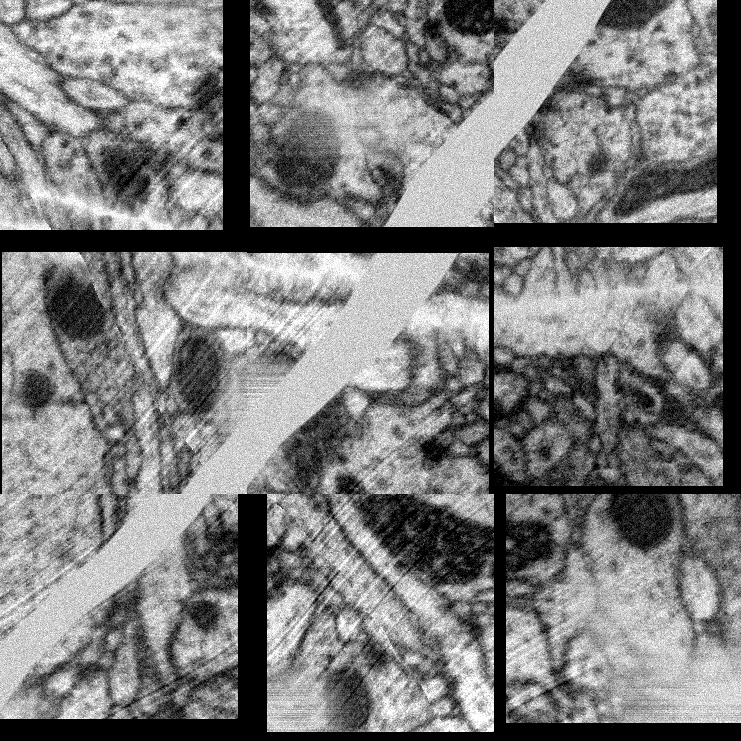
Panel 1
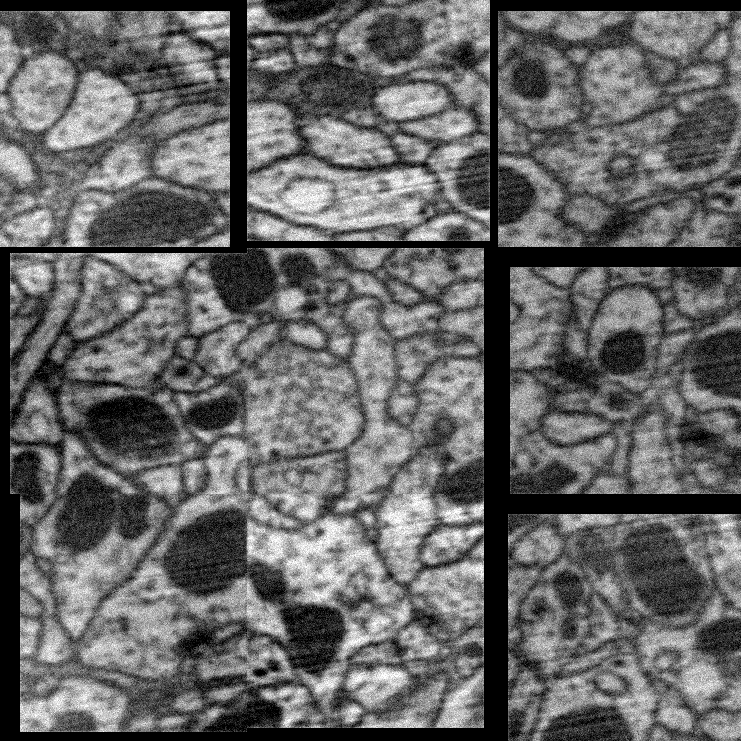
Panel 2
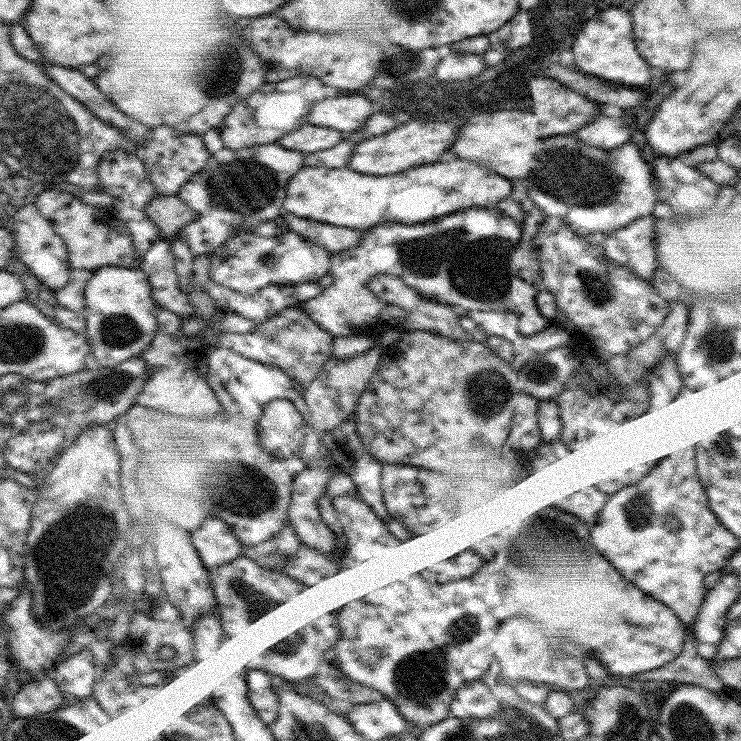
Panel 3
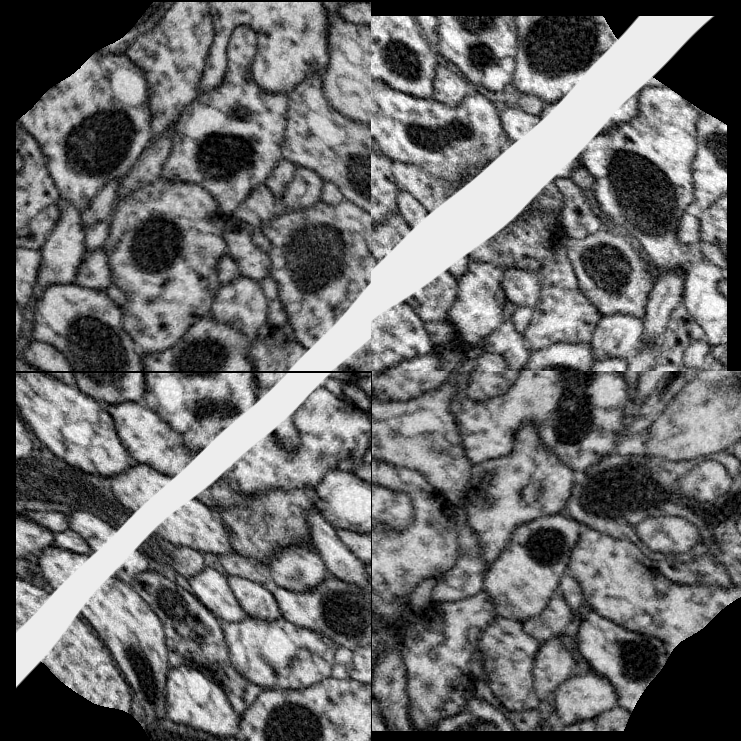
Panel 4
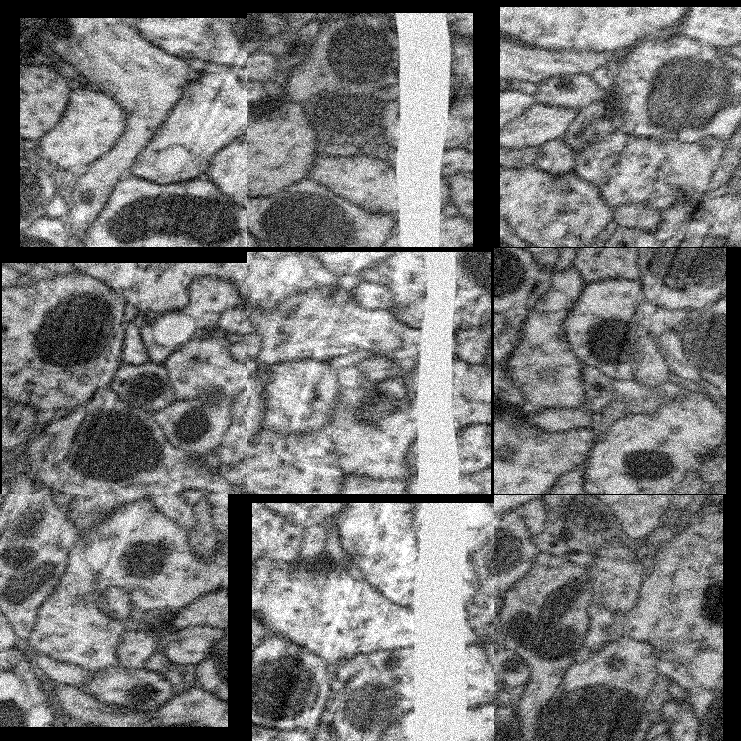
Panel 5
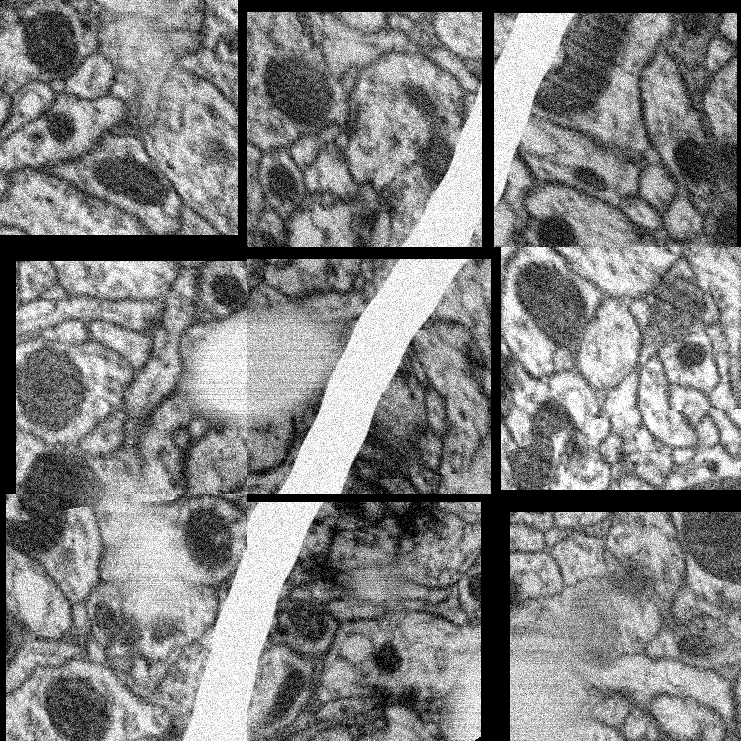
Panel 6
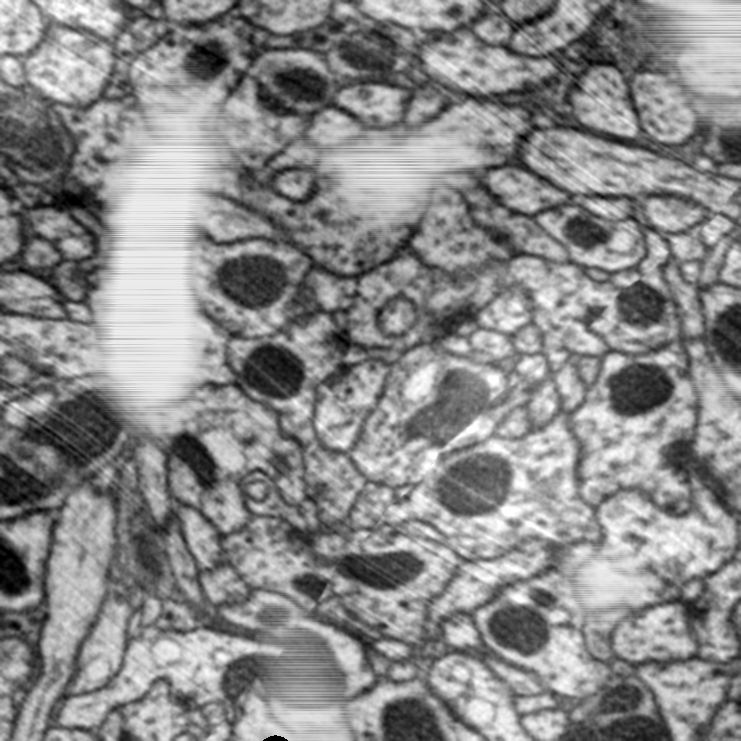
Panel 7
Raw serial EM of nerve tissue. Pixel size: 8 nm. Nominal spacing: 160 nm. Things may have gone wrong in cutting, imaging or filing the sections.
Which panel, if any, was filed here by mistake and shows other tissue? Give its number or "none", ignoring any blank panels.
1

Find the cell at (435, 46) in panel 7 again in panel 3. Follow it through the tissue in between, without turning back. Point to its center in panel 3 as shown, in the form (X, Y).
(457, 66)

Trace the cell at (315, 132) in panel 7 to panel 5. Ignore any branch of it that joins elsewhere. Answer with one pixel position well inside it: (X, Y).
(536, 124)

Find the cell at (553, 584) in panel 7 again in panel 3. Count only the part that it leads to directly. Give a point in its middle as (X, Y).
(525, 653)

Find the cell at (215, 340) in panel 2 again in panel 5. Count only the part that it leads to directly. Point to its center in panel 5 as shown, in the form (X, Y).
(204, 367)

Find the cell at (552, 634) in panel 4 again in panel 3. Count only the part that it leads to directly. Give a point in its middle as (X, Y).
(72, 295)

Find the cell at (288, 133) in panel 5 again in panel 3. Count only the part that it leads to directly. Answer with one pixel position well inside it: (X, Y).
(517, 144)

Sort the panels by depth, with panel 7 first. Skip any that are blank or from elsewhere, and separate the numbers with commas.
7, 4, 3, 2, 5, 6

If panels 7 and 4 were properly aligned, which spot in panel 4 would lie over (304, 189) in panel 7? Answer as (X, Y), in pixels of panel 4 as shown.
(300, 577)

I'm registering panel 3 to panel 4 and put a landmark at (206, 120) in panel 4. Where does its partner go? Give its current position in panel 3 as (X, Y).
(641, 404)

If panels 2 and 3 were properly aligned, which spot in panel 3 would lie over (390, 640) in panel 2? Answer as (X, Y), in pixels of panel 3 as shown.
(345, 683)

